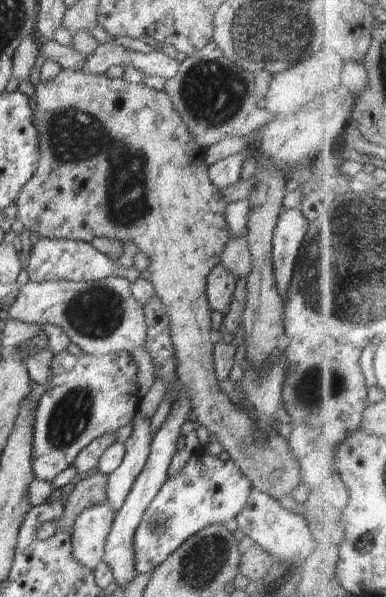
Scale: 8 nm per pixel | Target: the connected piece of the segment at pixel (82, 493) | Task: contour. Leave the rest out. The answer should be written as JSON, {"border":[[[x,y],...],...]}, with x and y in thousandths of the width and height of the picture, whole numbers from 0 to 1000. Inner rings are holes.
{"border":[[[246,787],[223,797],[202,799],[194,806],[194,817],[174,829],[168,836],[168,851],[163,864],[153,871],[117,873],[98,884],[91,898],[101,905],[122,903],[142,891],[184,891],[189,874],[199,871],[207,858],[231,848],[267,844],[277,841],[277,794]]]}

